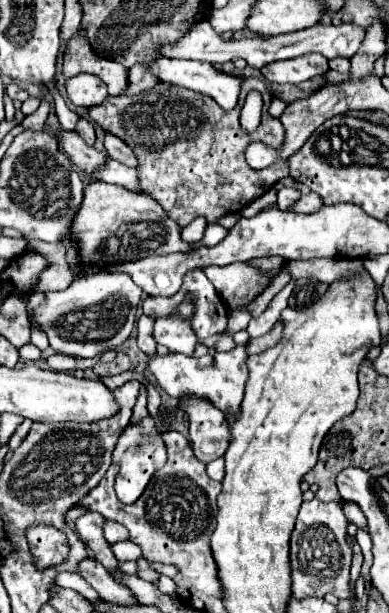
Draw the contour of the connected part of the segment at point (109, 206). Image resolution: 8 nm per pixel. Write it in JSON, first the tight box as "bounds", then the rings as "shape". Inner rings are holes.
{"bounds":[72,182,190,268],"shape":[[[90,182],[84,188],[84,202],[72,222],[72,234],[80,240],[84,264],[96,264],[98,268],[116,262],[134,262],[150,254],[190,250],[180,238],[180,226],[168,218],[152,196],[146,192],[128,192],[128,188],[106,182]]]}

